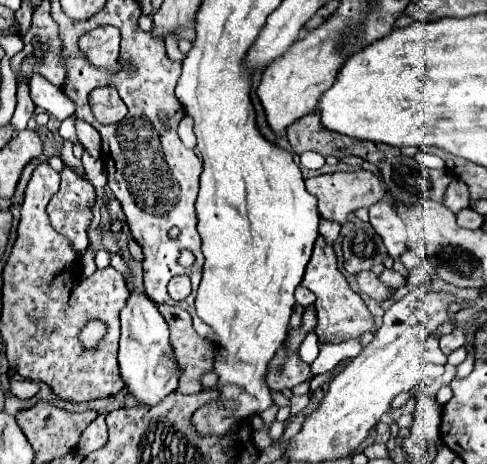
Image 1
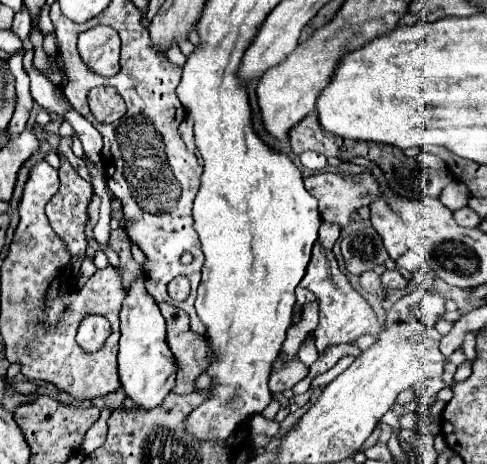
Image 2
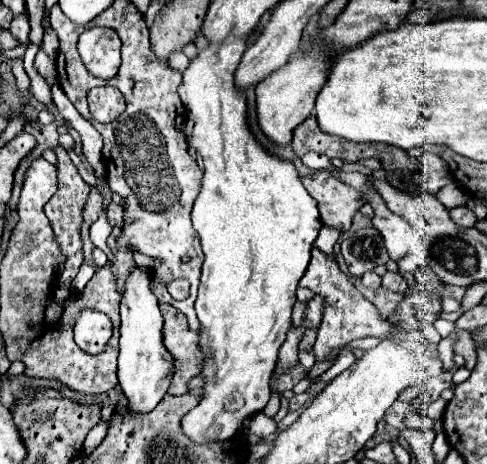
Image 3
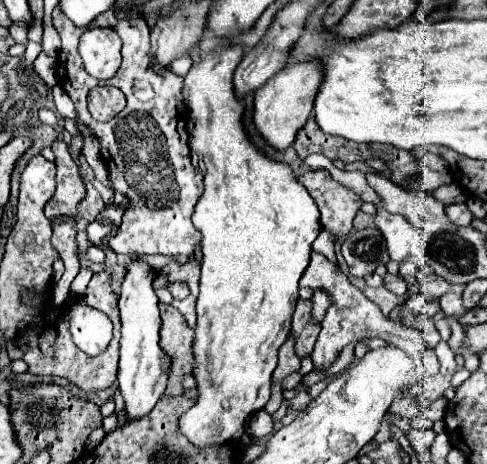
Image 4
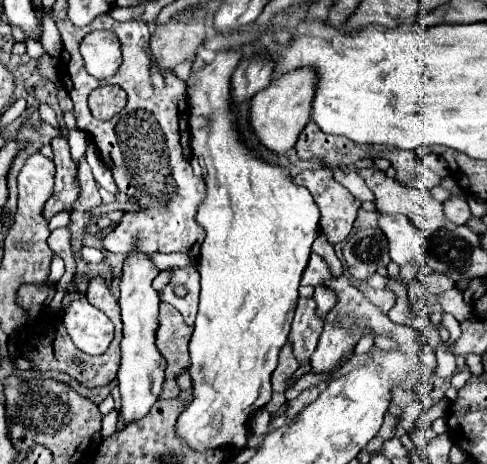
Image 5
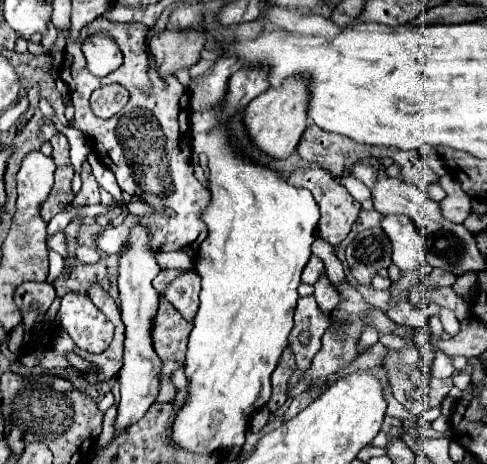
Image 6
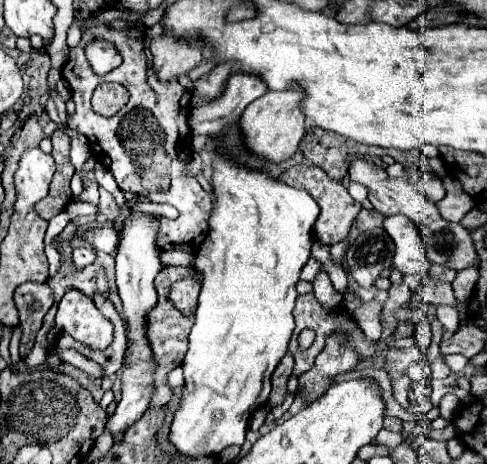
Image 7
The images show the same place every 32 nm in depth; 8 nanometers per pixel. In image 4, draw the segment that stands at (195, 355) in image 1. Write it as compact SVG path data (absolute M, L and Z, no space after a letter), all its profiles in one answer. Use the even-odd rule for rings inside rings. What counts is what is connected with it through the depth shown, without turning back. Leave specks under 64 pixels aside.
M160 304L162 330L160 330L160 346L172 358L170 382L166 388L166 396L182 396L184 376L192 376L194 370L194 330L188 328L184 316L168 304Z

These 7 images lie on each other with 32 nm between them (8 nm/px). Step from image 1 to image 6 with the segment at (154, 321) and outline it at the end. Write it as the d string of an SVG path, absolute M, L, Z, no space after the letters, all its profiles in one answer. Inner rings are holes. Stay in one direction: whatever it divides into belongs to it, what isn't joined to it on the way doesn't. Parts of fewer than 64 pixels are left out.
M136 226L130 232L128 246L120 258L120 268L118 268L118 288L120 288L120 310L122 310L122 322L124 322L124 360L122 368L118 372L118 382L120 382L120 406L118 406L118 416L114 428L120 432L128 428L130 424L138 422L148 408L154 404L158 390L160 390L160 368L162 360L158 358L154 344L152 344L152 326L154 326L154 316L158 310L158 300L160 294L154 290L152 280L158 276L160 266L156 264L154 252L148 252L148 232L144 228Z

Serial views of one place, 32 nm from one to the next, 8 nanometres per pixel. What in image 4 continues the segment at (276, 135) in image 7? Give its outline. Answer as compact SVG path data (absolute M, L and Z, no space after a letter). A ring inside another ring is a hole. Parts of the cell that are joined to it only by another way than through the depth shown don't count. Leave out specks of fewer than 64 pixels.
M302 60L296 64L290 64L282 70L278 70L268 84L262 84L256 90L254 96L254 124L258 132L266 138L268 144L272 144L278 150L288 148L296 132L302 128L302 124L310 118L314 108L314 98L320 90L320 82L324 80L324 70L318 60Z

